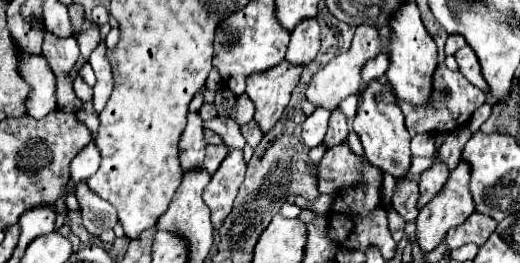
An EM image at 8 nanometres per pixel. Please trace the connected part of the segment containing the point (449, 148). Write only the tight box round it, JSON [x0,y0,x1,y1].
[437,130,471,172]

